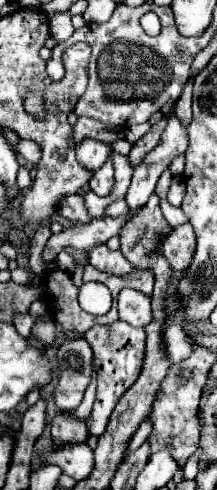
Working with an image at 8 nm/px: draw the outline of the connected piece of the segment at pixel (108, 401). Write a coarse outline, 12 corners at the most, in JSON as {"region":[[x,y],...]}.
{"region":[[122,320],[92,326],[98,392],[90,434],[100,436],[140,374],[146,332]]}

